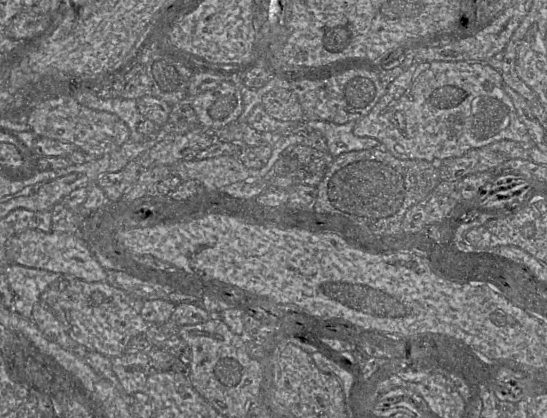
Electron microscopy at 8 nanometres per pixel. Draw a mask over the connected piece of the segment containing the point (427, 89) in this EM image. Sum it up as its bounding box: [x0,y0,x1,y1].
[353,60,530,163]

